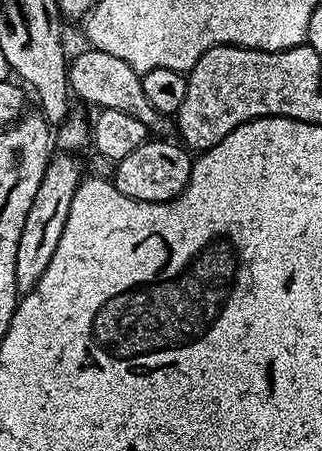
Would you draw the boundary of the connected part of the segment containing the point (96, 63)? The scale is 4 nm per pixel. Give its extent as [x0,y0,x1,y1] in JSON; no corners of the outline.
[67,50,165,134]

